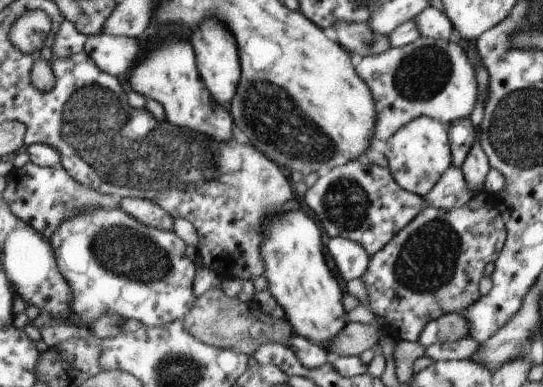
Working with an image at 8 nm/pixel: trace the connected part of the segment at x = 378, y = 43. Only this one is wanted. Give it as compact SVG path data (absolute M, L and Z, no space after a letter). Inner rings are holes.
M336 23L331 25L331 30L328 34L357 59L381 55L391 48L387 36L375 35L366 23Z

